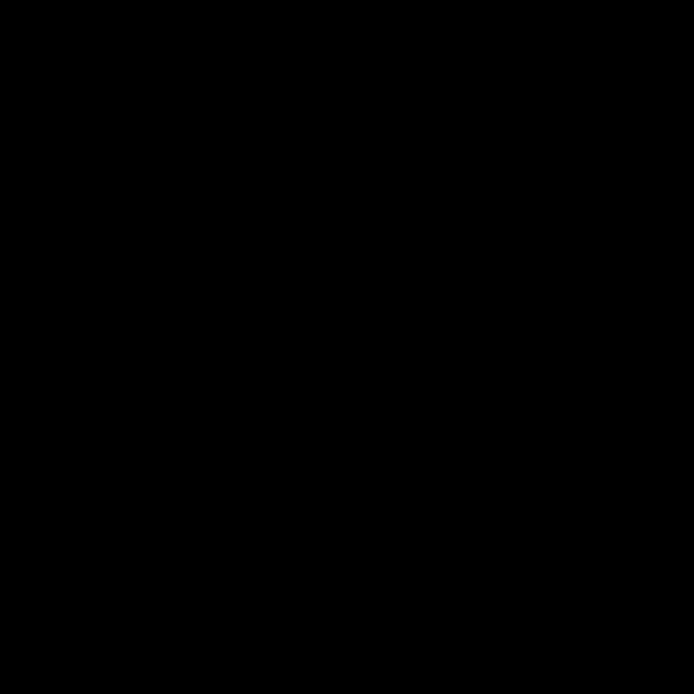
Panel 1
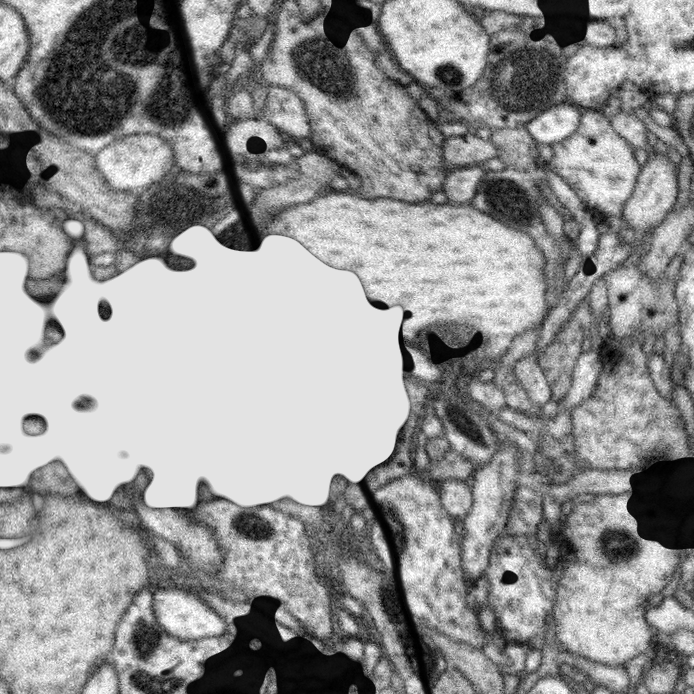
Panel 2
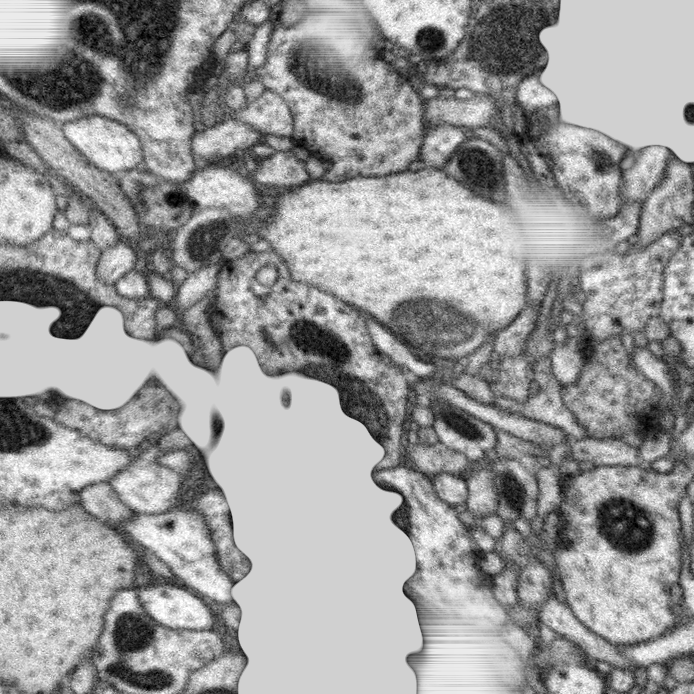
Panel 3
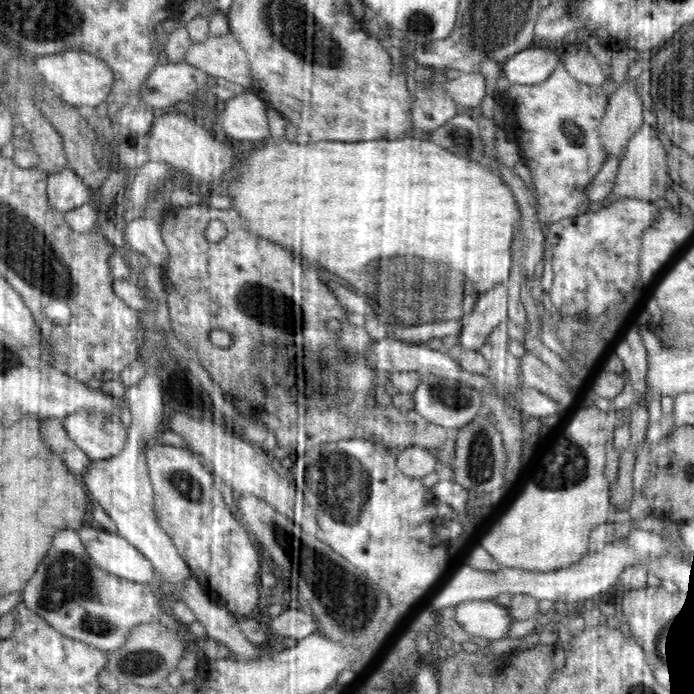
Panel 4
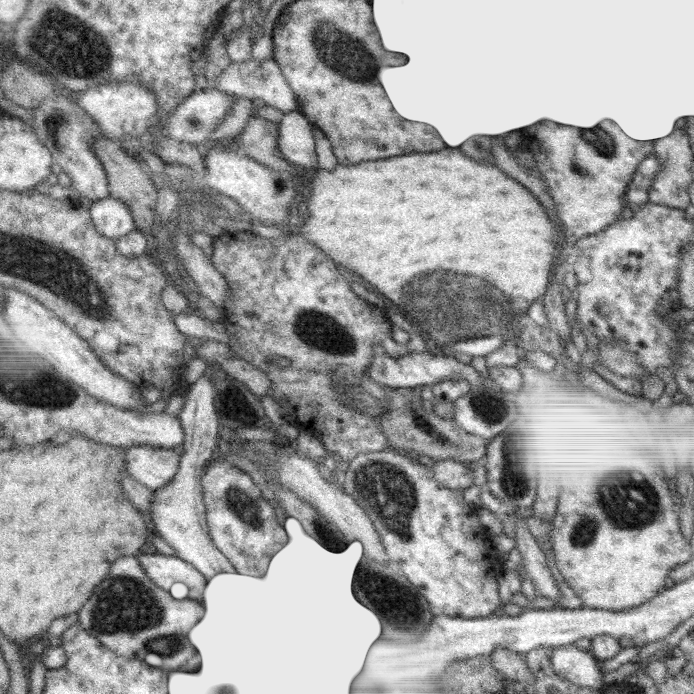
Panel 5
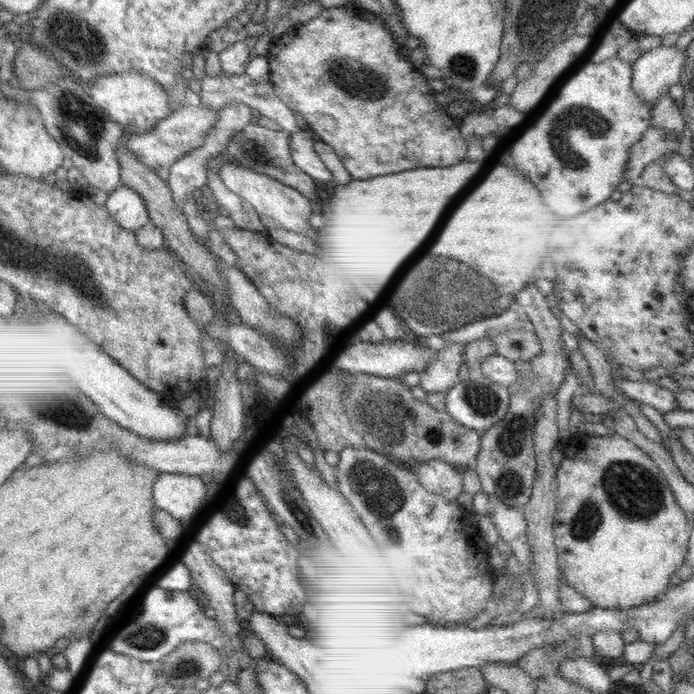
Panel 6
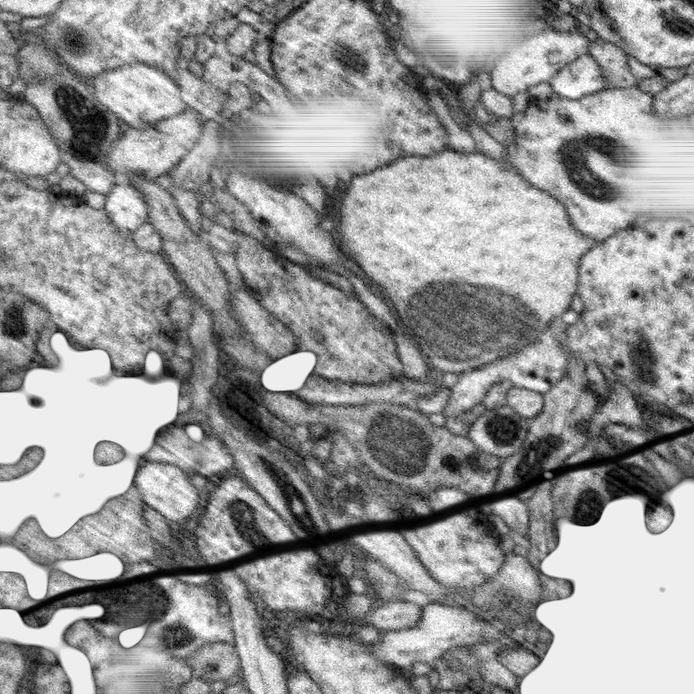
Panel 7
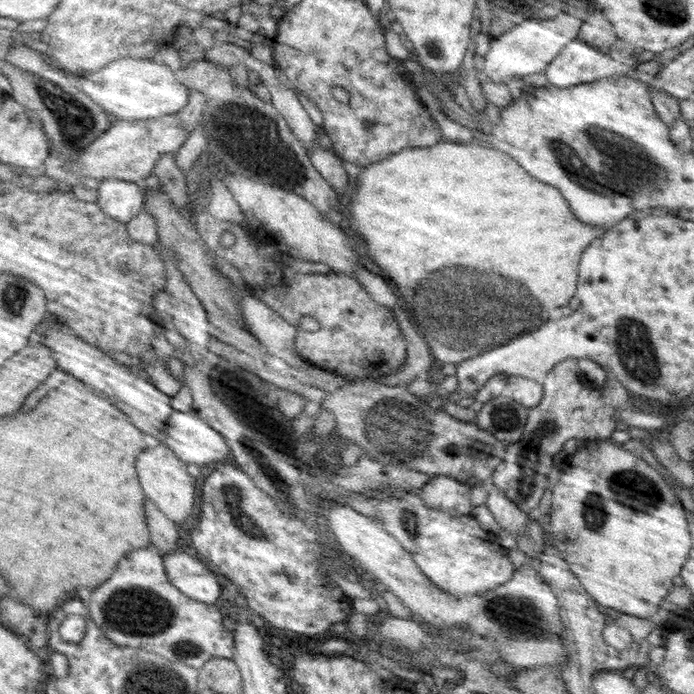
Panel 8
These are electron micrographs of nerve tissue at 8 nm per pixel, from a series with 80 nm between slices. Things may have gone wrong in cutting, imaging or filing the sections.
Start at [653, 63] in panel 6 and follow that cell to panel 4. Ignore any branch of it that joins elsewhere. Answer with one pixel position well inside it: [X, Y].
[623, 118]

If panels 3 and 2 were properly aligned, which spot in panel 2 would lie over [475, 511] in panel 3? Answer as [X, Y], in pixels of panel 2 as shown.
[478, 529]

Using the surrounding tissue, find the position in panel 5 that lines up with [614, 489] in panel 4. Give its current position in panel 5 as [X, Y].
[681, 525]

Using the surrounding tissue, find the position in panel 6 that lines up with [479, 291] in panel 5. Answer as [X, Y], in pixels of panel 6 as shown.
[450, 276]

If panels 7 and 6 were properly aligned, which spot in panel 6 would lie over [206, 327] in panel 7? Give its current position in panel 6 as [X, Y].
[224, 326]

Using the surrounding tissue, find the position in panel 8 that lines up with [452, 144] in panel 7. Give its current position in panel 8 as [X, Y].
[449, 136]

